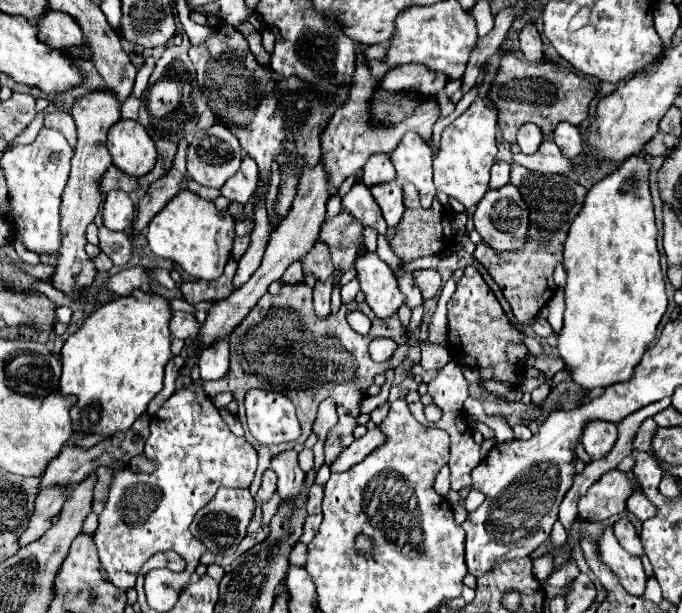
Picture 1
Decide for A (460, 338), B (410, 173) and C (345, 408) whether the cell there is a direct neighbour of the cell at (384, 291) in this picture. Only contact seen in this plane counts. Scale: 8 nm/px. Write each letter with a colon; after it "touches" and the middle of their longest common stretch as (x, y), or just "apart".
A: apart
B: apart
C: touches (376, 314)

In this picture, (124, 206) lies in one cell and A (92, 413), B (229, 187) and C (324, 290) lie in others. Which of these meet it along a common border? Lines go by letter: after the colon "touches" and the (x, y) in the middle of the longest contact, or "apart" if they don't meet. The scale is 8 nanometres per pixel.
A: apart
B: apart
C: apart

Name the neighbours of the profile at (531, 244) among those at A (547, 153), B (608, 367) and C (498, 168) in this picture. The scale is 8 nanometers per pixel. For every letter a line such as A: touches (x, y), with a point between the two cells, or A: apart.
A: touches (537, 171)
B: touches (570, 226)
C: touches (509, 173)

